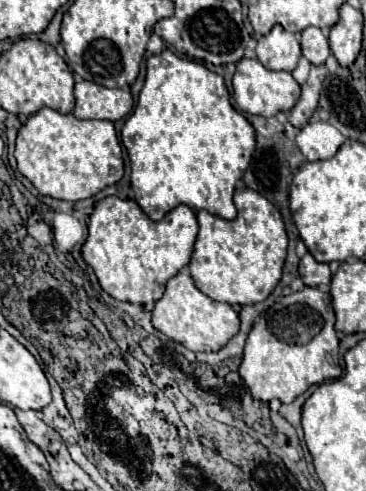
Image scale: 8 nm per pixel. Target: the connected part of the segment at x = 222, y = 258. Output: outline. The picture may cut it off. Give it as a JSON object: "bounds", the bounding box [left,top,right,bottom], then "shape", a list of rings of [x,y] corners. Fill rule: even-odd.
{"bounds":[190,189,288,305],"shape":[[[238,189],[234,193],[238,215],[232,221],[208,211],[198,211],[198,237],[190,257],[190,273],[196,287],[210,299],[228,305],[252,305],[264,301],[282,275],[288,237],[280,211],[258,191]]]}

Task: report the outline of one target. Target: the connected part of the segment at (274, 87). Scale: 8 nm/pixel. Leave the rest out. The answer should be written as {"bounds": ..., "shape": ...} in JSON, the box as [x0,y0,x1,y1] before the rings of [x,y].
{"bounds":[234,57,300,117],"shape":[[[242,57],[236,63],[236,73],[234,73],[234,101],[236,107],[242,113],[250,115],[262,115],[262,117],[272,117],[280,111],[288,111],[296,105],[300,97],[300,85],[294,81],[294,77],[286,71],[270,71],[266,69],[258,59],[246,59]]]}

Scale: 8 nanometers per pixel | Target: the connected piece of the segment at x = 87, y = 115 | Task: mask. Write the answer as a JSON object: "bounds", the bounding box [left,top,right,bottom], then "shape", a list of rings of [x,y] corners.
{"bounds":[74,81,132,121],"shape":[[[78,81],[74,85],[74,115],[78,119],[106,119],[118,121],[132,111],[132,95],[124,89],[108,89],[92,81]]]}

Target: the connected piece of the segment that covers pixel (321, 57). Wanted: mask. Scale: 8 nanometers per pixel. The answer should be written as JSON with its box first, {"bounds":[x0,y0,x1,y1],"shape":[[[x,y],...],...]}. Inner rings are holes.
{"bounds":[302,27,330,65],"shape":[[[308,27],[302,31],[302,55],[314,63],[314,65],[322,65],[326,61],[326,57],[330,55],[330,45],[328,39],[322,35],[322,31],[318,27]]]}

